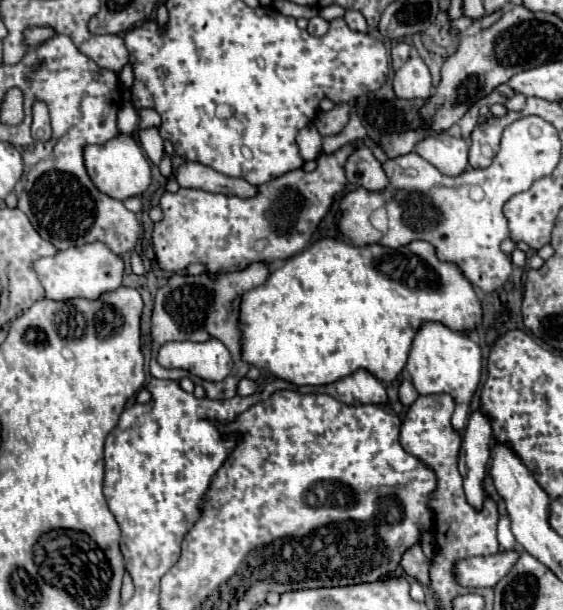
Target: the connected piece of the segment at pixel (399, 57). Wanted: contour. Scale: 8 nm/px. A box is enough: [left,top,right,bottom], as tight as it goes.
[391,41,411,69]

